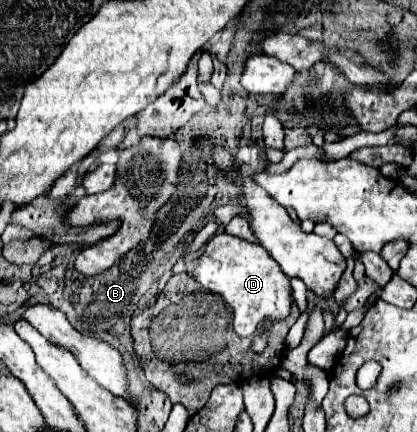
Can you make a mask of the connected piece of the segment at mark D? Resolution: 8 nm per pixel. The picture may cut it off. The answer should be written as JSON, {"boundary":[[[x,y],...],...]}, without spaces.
{"boundary":[[[227,233],[215,235],[191,273],[203,287],[221,295],[233,309],[233,327],[239,337],[253,335],[265,323],[275,323],[291,313],[293,287],[273,257],[261,247]]]}

